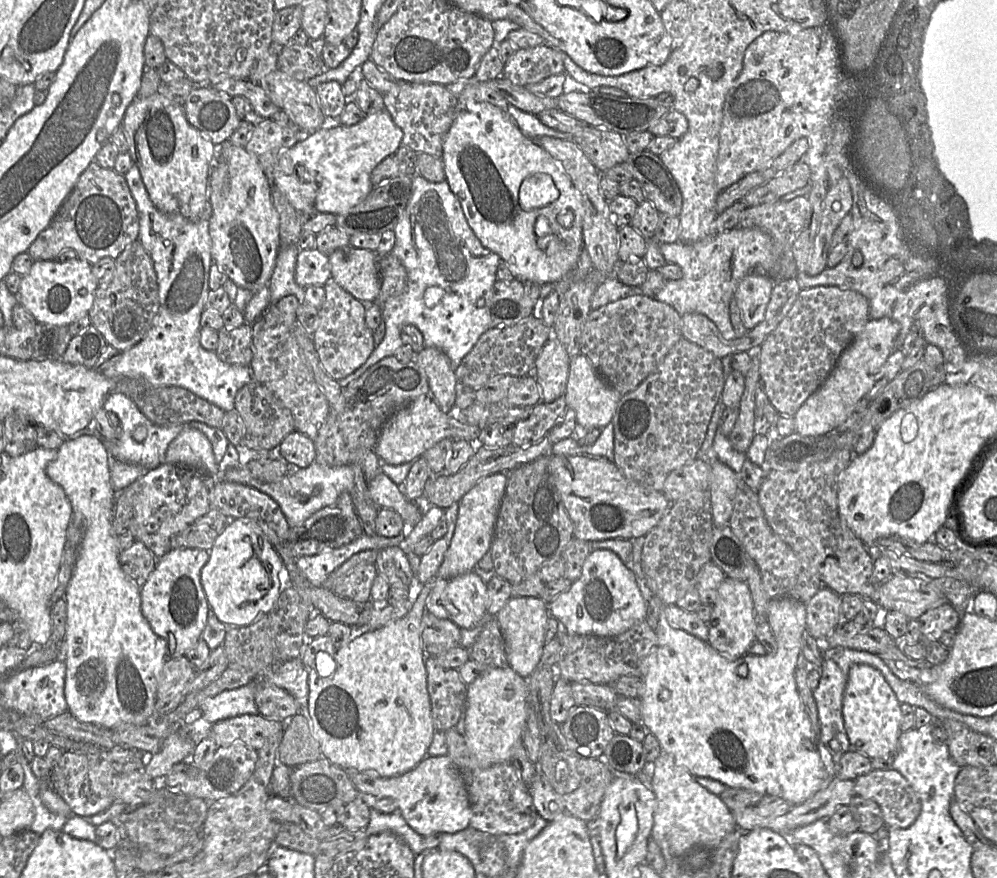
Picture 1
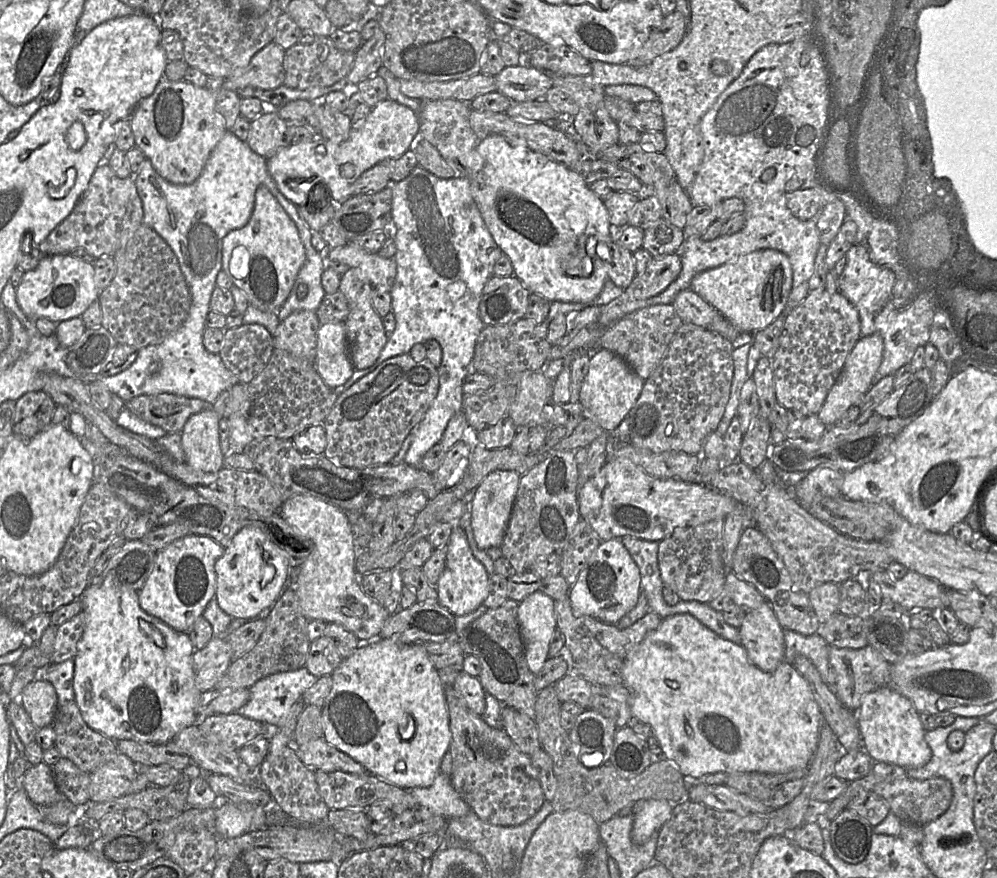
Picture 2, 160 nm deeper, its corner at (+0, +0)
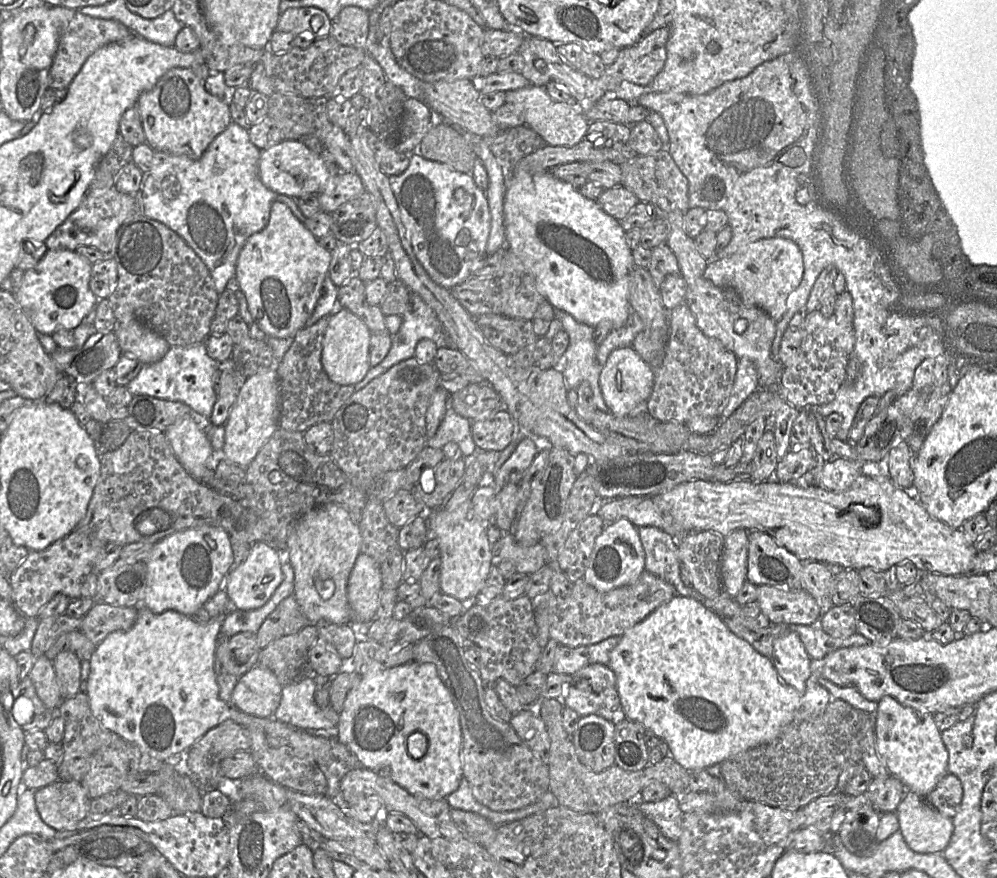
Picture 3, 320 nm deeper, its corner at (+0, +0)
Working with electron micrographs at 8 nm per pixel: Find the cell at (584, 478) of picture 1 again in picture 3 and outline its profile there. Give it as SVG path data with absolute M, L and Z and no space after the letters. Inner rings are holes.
M860 475L844 491L829 491L817 485L752 480L718 482L693 480L681 483L665 493L654 496L655 503L668 512L686 531L713 531L722 537L744 528L769 533L774 540L792 552L800 561L819 561L831 566L871 567L886 570L901 561L911 561L918 570L941 575L965 575L973 572L973 560L978 551L960 528L953 528L931 516L914 497L914 488L902 489L890 477ZM851 504L876 507L881 514L878 524L867 526L850 512Z

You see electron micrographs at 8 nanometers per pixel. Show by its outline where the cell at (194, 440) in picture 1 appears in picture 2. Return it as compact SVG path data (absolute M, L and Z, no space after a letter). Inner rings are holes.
M210 407L188 418L180 432L184 462L213 473L223 467L219 438L220 416Z

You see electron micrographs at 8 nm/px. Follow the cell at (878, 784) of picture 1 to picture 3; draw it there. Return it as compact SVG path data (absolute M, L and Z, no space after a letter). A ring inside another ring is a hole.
M946 773L935 788L924 797L925 801L942 815L953 818L961 805L963 787L960 779Z

